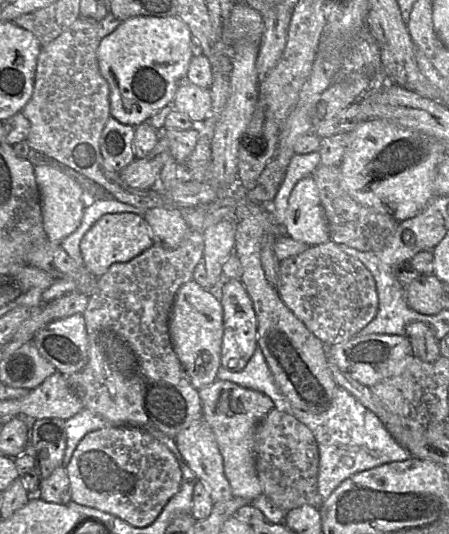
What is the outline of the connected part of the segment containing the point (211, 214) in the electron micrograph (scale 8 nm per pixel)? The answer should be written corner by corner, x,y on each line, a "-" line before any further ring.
79,16
57,38
48,45
41,46
37,59
33,94
21,111
30,122
30,130
26,140
31,149
70,167
84,179
92,180
99,184
117,201
144,210
154,207
177,209
191,230
203,233
206,228
221,220
238,222
236,219
236,201
231,196
231,191
227,194
221,194
215,201
207,205
176,206
169,201
165,193
151,188
147,190
131,188
122,181
118,172
107,168
100,150
100,138
111,115
109,85
100,74
97,60
97,50
101,41
98,33
99,24
93,19

